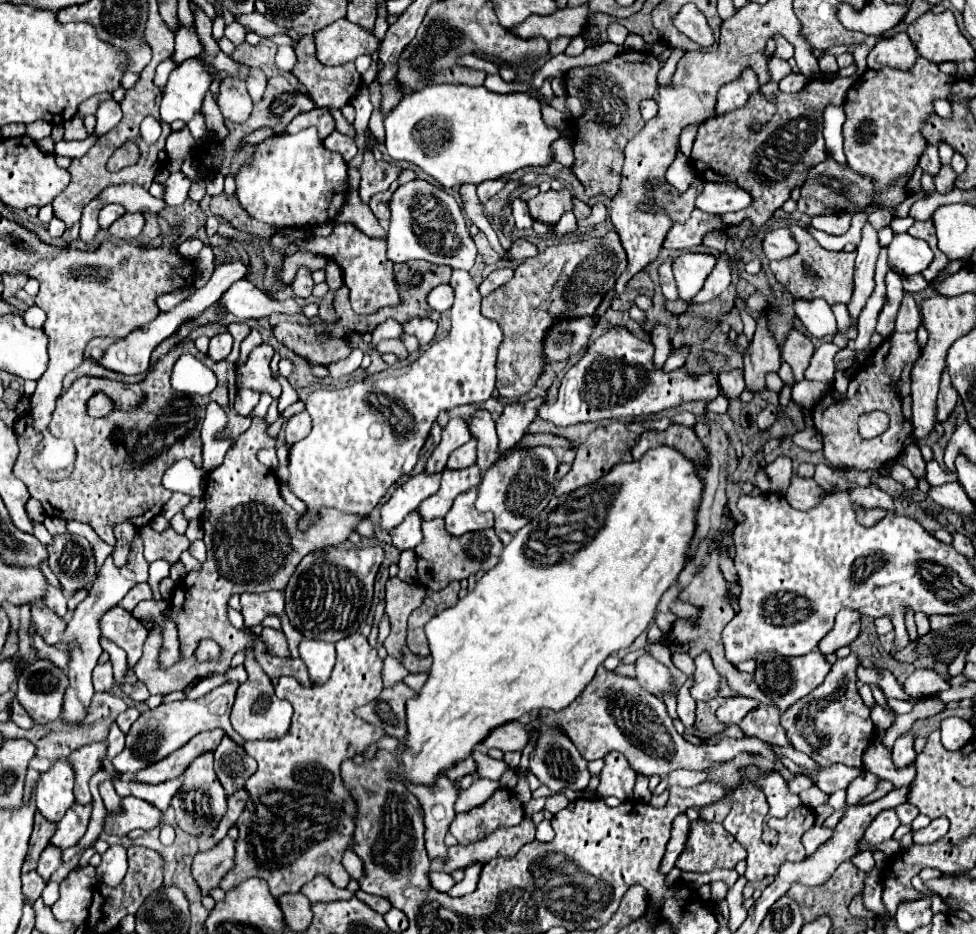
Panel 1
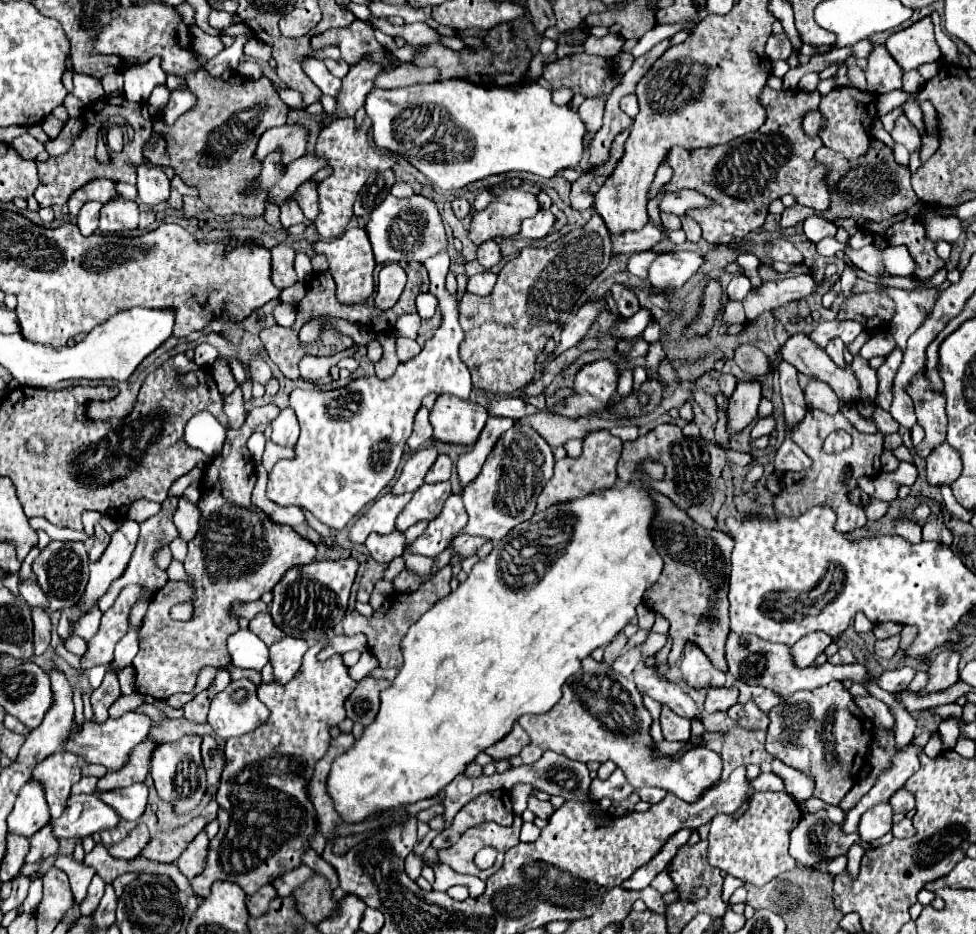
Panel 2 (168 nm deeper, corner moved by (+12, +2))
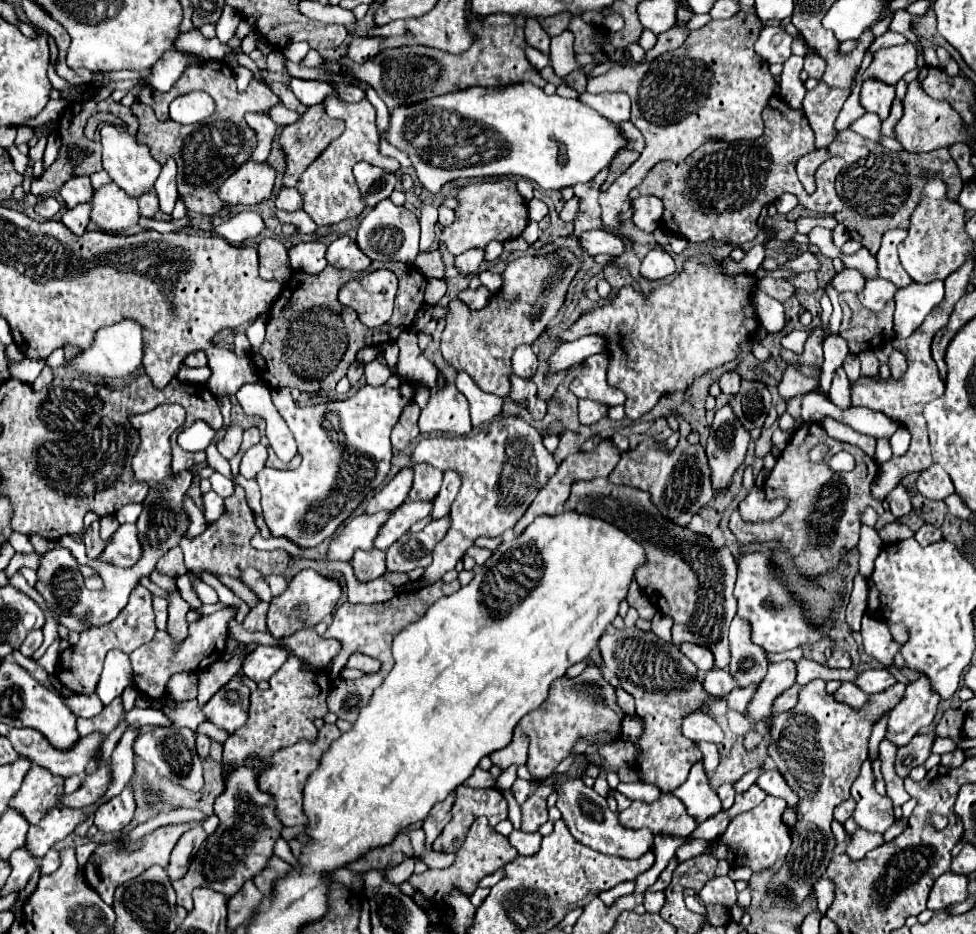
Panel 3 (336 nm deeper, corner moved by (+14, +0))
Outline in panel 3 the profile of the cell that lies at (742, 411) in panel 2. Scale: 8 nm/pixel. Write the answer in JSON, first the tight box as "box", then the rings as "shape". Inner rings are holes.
{"box":[706,406,750,490],"shape":[[[722,406],[714,416],[706,444],[714,490],[722,490],[730,484],[732,472],[744,462],[748,442],[750,432],[746,432],[732,406]]]}

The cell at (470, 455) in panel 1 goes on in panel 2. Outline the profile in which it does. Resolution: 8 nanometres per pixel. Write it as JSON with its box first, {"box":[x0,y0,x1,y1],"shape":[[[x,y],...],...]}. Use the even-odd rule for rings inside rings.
{"box":[424,454,452,484],"shape":[[[442,454],[442,456],[436,458],[436,462],[432,464],[432,468],[428,470],[424,482],[426,482],[426,484],[438,484],[438,482],[448,480],[450,474],[452,474],[452,462],[450,462],[448,456]]]}

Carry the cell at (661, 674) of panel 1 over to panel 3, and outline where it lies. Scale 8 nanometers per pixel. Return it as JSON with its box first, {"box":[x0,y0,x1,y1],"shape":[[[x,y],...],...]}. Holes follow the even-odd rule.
{"box":[682,710,724,744],"shape":[[[702,710],[688,712],[688,716],[682,718],[682,732],[684,732],[686,738],[690,738],[694,742],[706,740],[706,742],[718,744],[724,738],[724,732],[716,724],[716,720],[710,714],[702,712]]]}

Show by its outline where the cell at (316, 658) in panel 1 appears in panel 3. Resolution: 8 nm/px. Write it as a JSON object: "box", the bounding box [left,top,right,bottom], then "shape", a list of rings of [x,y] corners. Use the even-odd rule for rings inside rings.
{"box":[242,646,290,682],"shape":[[[258,646],[242,664],[242,672],[254,682],[268,682],[278,672],[278,668],[282,668],[288,656],[290,654],[284,646]]]}

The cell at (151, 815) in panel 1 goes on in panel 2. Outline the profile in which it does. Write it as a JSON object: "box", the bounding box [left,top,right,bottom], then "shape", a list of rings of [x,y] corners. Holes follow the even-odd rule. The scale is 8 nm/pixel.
{"box":[50,794,120,840],"shape":[[[96,794],[70,796],[64,814],[56,820],[50,820],[52,834],[58,840],[62,838],[86,838],[100,830],[114,830],[120,822],[120,816],[104,804]]]}

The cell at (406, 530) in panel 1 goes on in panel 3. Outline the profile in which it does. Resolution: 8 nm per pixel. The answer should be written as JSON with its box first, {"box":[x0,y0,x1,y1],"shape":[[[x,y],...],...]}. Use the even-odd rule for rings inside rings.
{"box":[352,548,386,582],"shape":[[[374,548],[374,550],[358,550],[352,556],[354,574],[358,580],[368,582],[376,580],[386,572],[386,552]]]}

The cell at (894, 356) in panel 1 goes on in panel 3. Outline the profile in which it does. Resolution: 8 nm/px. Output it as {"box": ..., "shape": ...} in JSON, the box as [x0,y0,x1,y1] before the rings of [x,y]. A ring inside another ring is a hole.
{"box":[728,422,884,576],"shape":[[[804,422],[792,434],[764,486],[768,500],[786,498],[788,508],[778,518],[756,524],[742,520],[740,512],[734,510],[728,526],[740,544],[782,540],[782,544],[794,554],[800,572],[806,576],[816,576],[820,572],[826,572],[828,568],[836,568],[844,552],[858,544],[862,528],[860,518],[866,506],[872,506],[878,514],[884,512],[882,504],[874,502],[870,494],[870,484],[876,478],[876,472],[878,464],[874,464],[858,446],[830,438],[820,422]],[[820,442],[830,446],[830,456],[840,450],[850,452],[856,460],[856,468],[852,472],[832,472],[828,460],[812,464],[808,460],[808,450]]]}

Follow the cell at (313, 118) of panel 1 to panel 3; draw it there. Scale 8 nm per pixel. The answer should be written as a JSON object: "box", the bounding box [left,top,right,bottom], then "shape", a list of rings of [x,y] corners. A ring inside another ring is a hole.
{"box":[218,160,278,206],"shape":[[[246,160],[218,190],[218,196],[230,206],[258,204],[272,194],[272,186],[278,172],[270,162]]]}

